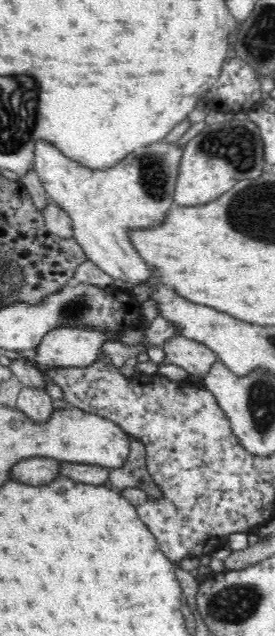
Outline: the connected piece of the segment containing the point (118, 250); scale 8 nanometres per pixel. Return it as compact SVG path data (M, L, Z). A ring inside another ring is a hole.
M45 140L33 143L34 170L40 177L47 196L68 213L73 225L74 243L81 246L83 257L95 263L108 276L122 280L132 285L132 288L142 286L141 283L144 282L148 284L148 278L152 278L152 271L134 250L133 243L129 241L129 231L142 231L145 227L156 226L156 222L160 222L160 218L164 218L164 214L168 212L168 206L172 206L172 194L178 178L178 164L182 158L182 150L174 144L158 142L154 146L148 146L144 150L126 156L126 160L122 160L110 170L88 170L78 162L68 160L64 154L60 154L60 150L56 150L50 144L51 142ZM130 200L140 206L138 212L132 212L128 208Z

